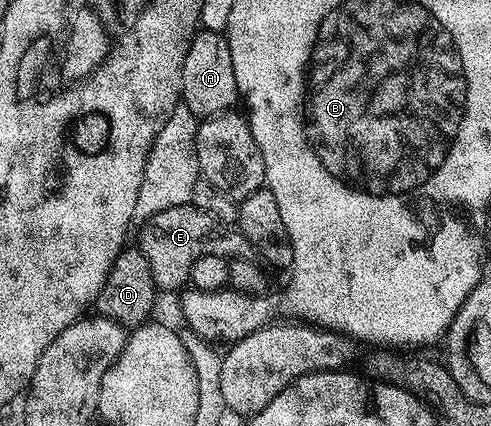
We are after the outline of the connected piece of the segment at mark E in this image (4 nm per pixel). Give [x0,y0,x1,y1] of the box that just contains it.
[139,205,255,292]

